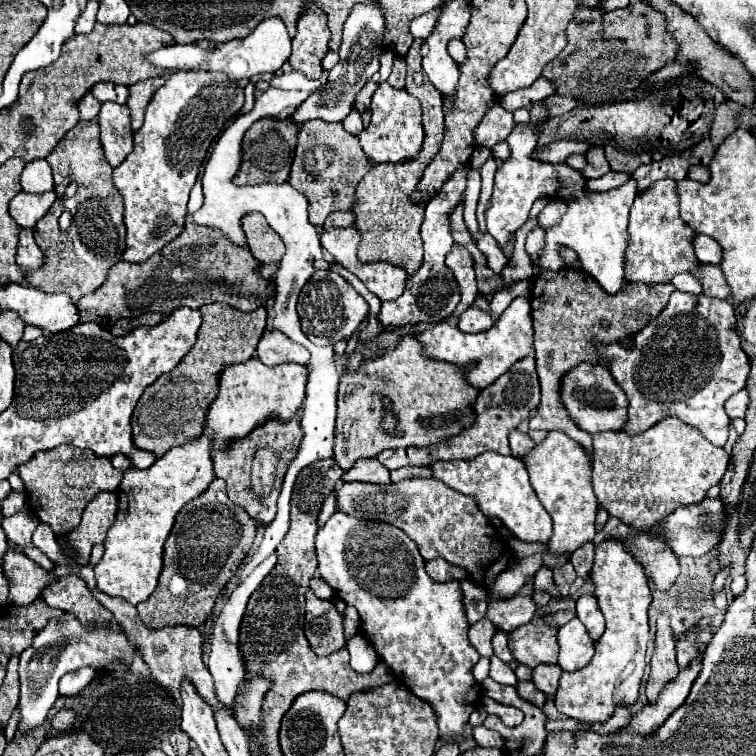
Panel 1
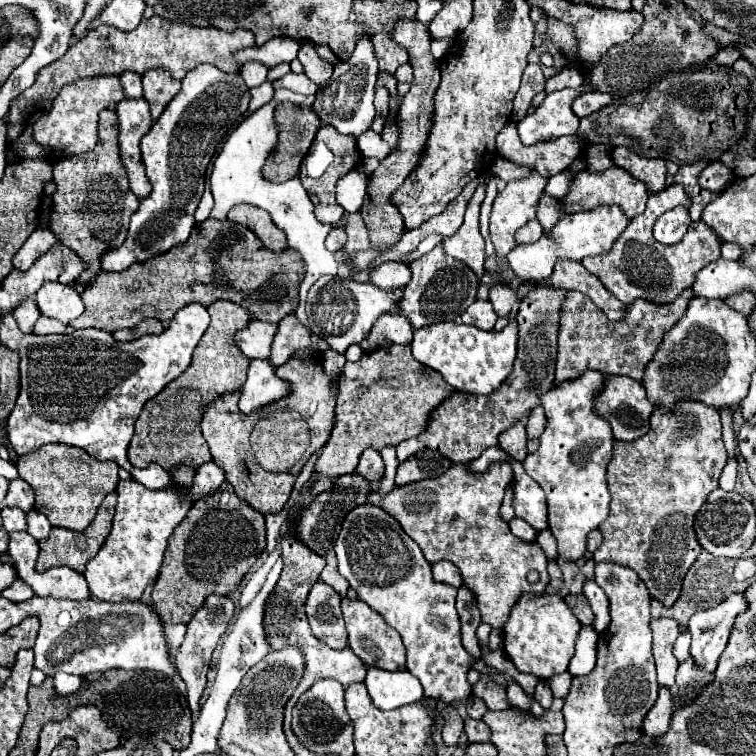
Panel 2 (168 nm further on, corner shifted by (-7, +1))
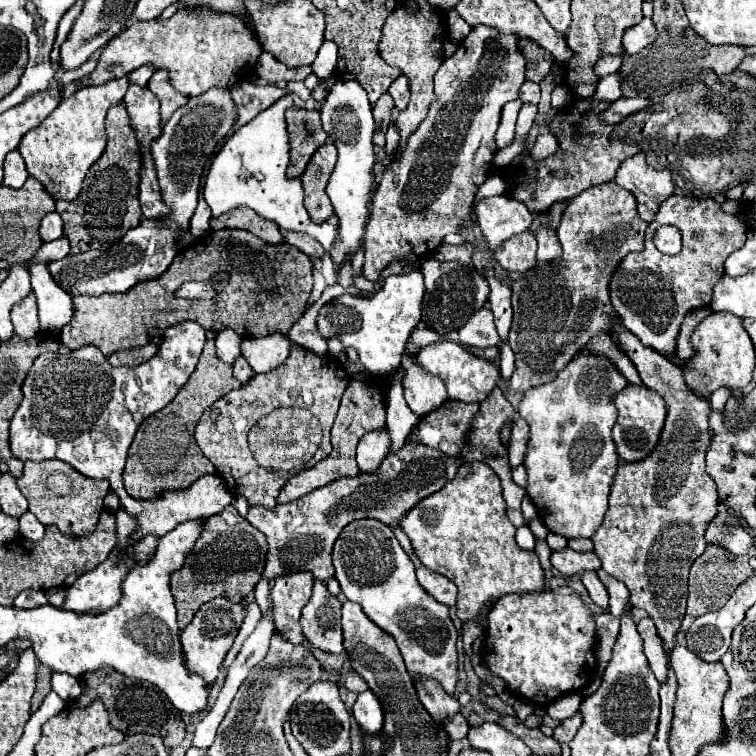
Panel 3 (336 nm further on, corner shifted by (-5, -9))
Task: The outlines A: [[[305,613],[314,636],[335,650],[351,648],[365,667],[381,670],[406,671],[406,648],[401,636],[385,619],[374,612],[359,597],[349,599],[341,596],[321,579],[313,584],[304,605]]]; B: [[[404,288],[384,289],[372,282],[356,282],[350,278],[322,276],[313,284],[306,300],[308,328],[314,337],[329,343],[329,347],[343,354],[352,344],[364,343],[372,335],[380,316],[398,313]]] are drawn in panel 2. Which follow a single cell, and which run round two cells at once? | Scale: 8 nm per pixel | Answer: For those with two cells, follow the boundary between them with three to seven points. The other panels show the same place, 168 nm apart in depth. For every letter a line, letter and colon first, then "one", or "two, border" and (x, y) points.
A: two, border (342, 599), (339, 604), (347, 632), (348, 646)
B: one

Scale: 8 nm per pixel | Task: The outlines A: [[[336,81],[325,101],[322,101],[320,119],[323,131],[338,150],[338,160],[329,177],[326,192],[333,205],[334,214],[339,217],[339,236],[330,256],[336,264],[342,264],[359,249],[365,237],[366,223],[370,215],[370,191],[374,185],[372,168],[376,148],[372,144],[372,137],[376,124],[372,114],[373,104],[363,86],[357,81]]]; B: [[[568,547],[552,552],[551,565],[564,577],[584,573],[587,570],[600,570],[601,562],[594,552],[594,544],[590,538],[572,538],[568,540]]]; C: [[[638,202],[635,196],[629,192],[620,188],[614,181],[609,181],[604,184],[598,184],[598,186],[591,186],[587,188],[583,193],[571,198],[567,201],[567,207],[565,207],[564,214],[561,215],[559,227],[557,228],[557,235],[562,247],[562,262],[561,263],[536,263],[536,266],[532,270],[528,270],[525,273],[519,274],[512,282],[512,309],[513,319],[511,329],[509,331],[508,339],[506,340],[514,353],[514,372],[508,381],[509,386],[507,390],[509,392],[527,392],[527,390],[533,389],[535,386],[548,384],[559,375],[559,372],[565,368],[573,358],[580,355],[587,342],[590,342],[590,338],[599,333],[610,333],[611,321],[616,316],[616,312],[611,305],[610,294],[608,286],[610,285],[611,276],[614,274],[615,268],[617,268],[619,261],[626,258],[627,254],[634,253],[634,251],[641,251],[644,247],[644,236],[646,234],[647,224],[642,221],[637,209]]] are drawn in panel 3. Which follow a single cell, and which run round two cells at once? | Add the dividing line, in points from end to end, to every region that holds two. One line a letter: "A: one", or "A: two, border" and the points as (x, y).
A: one
B: two, border (567, 547), (579, 552), (593, 551)
C: one

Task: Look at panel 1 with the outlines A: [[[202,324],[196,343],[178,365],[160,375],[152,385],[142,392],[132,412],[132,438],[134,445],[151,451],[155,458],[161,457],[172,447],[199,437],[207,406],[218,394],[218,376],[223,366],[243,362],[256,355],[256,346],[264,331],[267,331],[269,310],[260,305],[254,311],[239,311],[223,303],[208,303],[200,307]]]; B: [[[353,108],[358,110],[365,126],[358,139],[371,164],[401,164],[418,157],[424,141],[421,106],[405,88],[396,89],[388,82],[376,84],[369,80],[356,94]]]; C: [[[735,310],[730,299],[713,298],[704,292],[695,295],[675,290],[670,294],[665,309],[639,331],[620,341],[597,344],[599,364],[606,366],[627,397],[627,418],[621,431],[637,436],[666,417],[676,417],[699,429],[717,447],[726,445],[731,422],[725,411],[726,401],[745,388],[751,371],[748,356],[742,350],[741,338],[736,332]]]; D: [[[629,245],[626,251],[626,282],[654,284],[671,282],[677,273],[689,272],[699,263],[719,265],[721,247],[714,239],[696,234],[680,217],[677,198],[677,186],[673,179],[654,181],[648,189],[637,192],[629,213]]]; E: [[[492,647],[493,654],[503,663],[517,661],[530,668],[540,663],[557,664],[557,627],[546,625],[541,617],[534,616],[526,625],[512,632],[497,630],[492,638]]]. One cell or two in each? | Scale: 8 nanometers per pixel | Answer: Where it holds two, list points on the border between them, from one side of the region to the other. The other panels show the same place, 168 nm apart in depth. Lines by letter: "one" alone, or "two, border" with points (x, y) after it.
A: one
B: two, border (378, 84), (369, 101), (370, 117), (368, 124), (365, 126)
C: one
D: two, border (697, 234), (692, 239), (692, 247), (694, 255), (699, 262)
E: two, border (510, 632), (508, 645), (515, 660)

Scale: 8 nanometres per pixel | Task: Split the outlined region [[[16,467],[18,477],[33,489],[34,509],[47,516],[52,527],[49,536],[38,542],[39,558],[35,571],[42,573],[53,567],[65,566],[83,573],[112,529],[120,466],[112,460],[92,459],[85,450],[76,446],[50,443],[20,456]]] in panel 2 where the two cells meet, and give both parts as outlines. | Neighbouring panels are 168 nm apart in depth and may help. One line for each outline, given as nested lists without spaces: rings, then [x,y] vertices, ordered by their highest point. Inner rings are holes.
[[[45,444],[39,450],[23,454],[17,459],[18,477],[25,480],[35,494],[34,509],[47,516],[51,527],[86,530],[101,507],[105,497],[116,491],[120,466],[109,461],[99,461],[83,449],[67,444]]]
[[[116,491],[111,492],[101,503],[101,507],[93,519],[93,523],[86,530],[75,532],[67,528],[52,527],[49,536],[39,540],[39,558],[35,564],[36,572],[46,572],[53,567],[65,566],[72,568],[75,572],[83,573],[86,565],[95,557],[102,544],[105,543],[107,536],[112,529],[112,522],[117,504]]]

